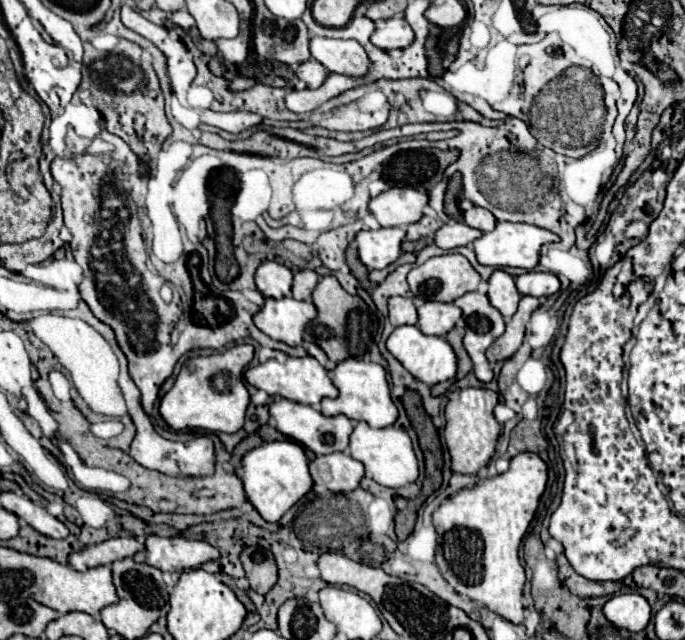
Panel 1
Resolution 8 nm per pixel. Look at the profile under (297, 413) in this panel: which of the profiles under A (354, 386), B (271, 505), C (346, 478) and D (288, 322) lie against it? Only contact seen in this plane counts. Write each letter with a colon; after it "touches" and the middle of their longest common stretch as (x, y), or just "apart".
A: touches (335, 415)
B: touches (297, 442)
C: touches (330, 453)
D: apart

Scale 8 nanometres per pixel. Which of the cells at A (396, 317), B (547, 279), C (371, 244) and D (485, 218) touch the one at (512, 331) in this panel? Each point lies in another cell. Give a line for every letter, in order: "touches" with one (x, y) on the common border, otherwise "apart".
A: apart
B: touches (531, 295)
C: apart
D: apart

